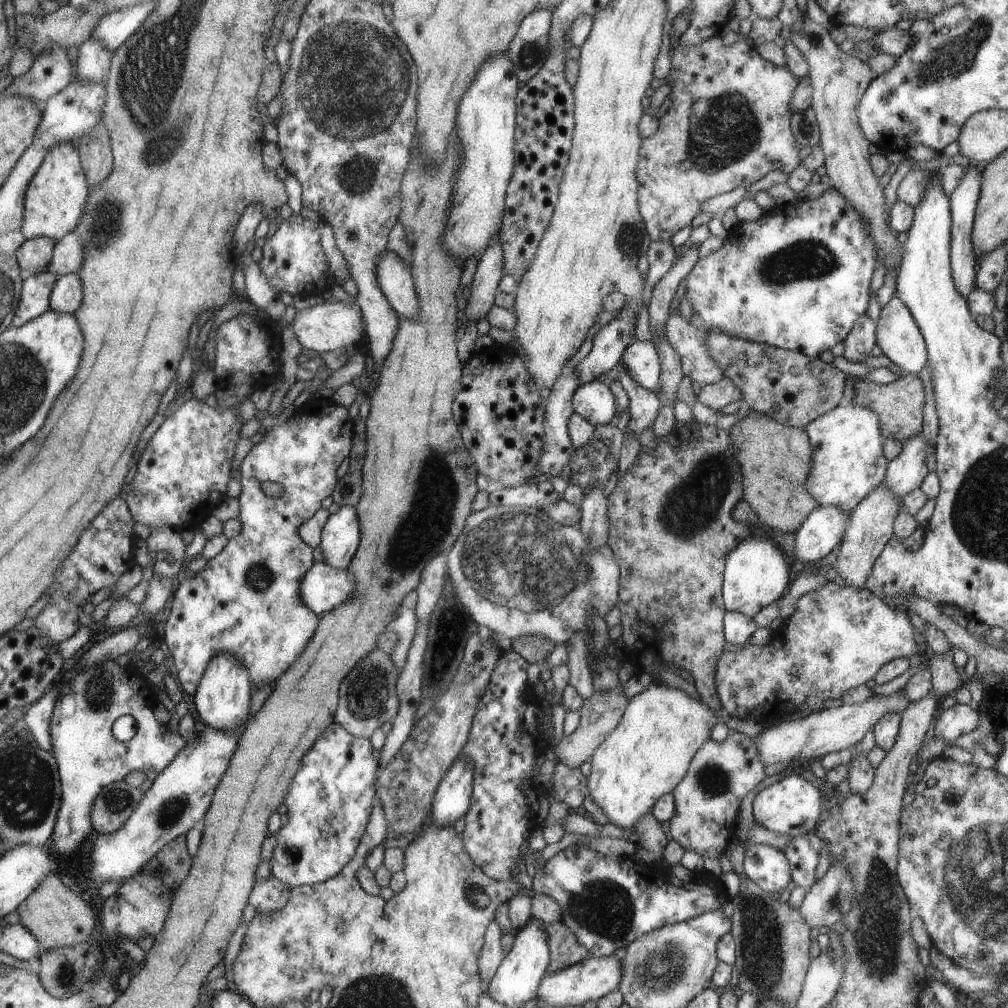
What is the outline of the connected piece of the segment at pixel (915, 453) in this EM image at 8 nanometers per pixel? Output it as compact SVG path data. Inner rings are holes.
M921 432L915 433L902 443L902 451L891 459L886 466L882 480L901 500L904 494L915 490L929 474L925 467L927 449L934 452L931 444Z

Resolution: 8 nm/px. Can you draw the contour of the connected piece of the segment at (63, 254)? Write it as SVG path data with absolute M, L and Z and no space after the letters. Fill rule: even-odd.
M71 231L57 243L47 271L60 275L78 273L85 257L82 240L75 231Z

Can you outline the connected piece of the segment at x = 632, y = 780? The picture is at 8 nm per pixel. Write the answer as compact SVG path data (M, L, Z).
M651 680L647 688L628 698L625 710L617 726L595 748L589 758L591 772L586 777L586 788L593 802L601 808L608 822L619 828L629 828L663 795L673 792L684 778L691 760L702 744L709 740L709 731L717 723L725 722L707 710L700 700L695 700L684 691L671 688L664 682Z

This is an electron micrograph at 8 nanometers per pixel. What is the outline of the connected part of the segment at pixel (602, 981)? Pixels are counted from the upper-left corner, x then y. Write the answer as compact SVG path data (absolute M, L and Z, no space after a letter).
M620 953L597 958L587 956L570 967L552 973L544 973L537 985L536 996L551 1007L581 1006L588 1000L601 999L603 995L617 988L621 976Z

